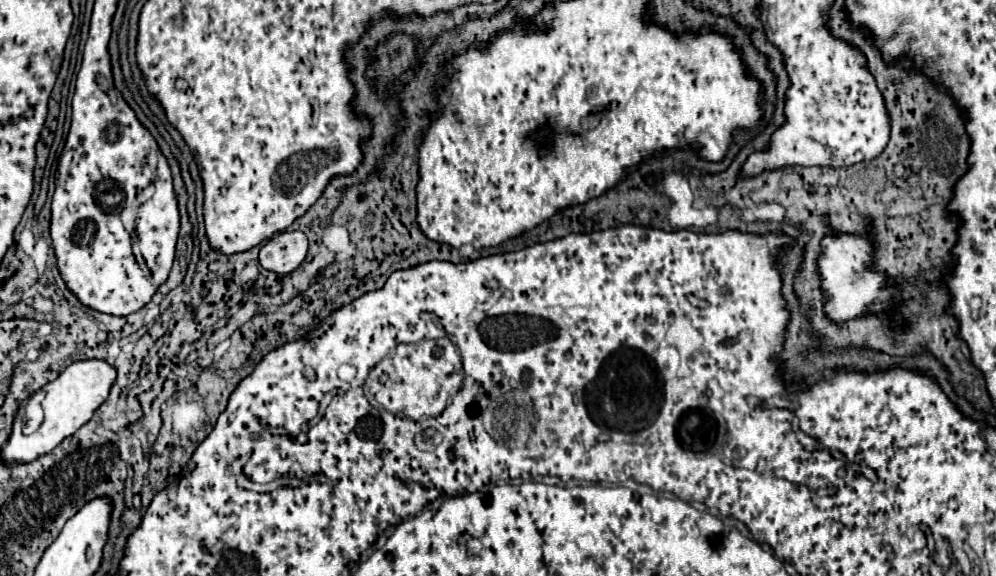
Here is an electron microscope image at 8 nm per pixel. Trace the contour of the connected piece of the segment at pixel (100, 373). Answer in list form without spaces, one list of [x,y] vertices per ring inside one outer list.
[[[86,359],[86,361],[76,361],[70,367],[66,367],[58,379],[50,381],[42,391],[42,409],[44,409],[44,419],[38,425],[32,435],[24,435],[22,431],[22,419],[24,419],[24,407],[18,409],[16,419],[14,419],[14,429],[8,439],[8,443],[2,447],[2,459],[4,463],[28,463],[32,459],[38,459],[40,455],[52,451],[62,439],[70,437],[74,431],[78,431],[84,423],[88,423],[94,415],[94,411],[106,401],[114,381],[116,381],[116,369],[104,361],[104,359]]]

